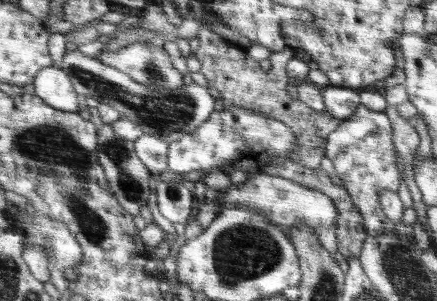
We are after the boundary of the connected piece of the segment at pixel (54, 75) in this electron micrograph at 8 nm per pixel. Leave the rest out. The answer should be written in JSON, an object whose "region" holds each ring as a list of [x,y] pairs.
{"region":[[[49,65],[33,79],[35,96],[62,112],[79,111],[79,94],[71,83],[70,75],[57,65]]]}

